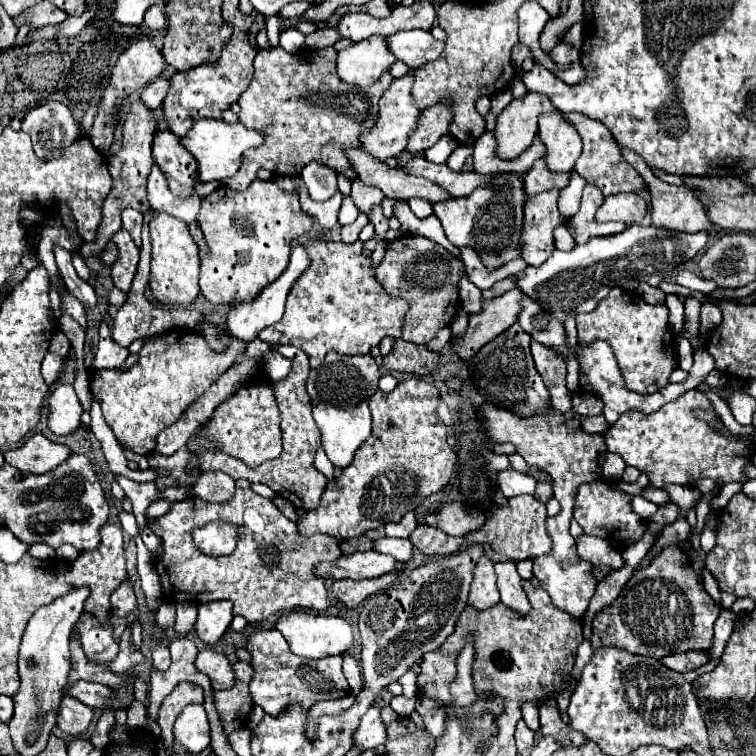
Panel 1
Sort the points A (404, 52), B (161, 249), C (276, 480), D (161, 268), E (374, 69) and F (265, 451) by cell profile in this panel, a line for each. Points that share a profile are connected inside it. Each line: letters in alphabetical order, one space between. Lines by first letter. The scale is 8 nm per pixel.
A
B D
C
E
F

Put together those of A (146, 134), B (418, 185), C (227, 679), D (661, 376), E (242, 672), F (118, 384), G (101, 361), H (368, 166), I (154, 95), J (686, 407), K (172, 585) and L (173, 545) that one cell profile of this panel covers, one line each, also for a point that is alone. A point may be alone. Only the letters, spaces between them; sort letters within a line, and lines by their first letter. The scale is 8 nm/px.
A
B H
C
D
E
F
G
I
J
K L

